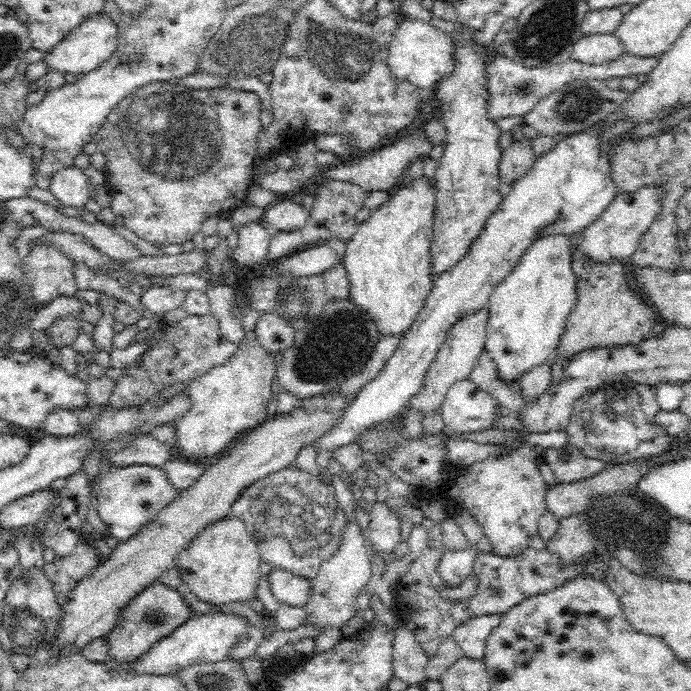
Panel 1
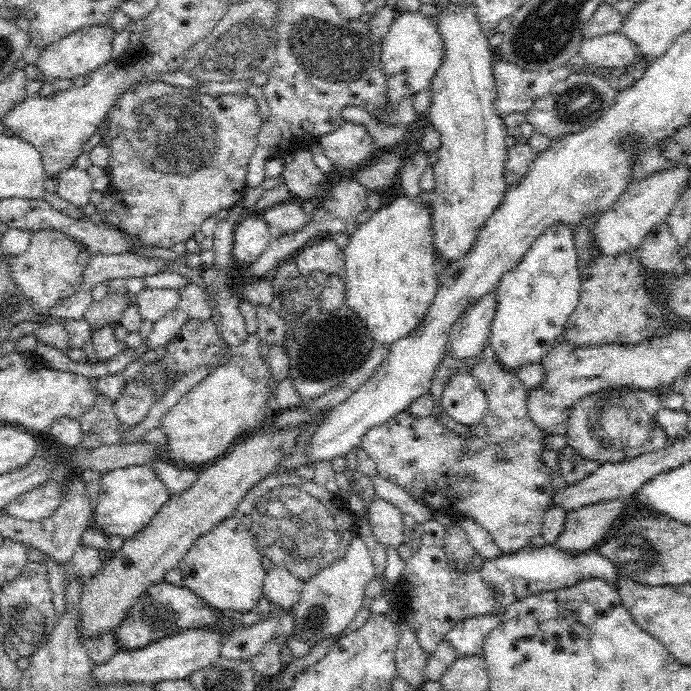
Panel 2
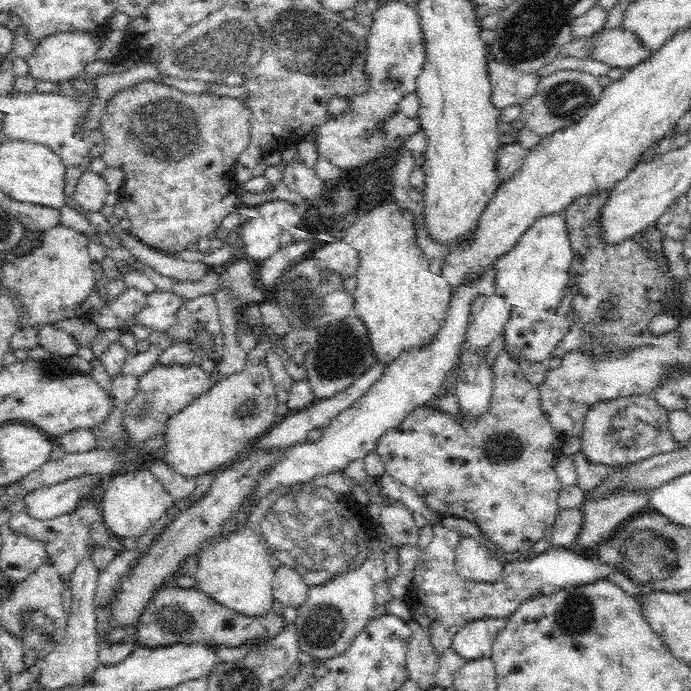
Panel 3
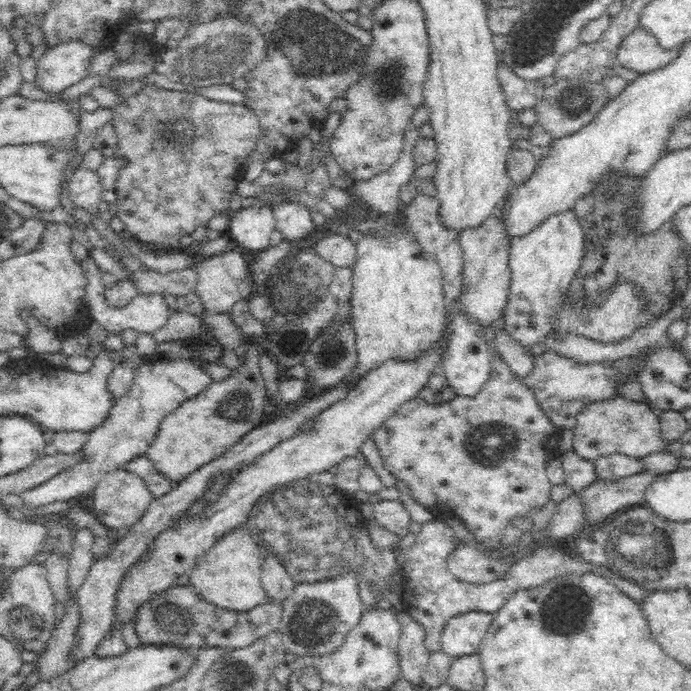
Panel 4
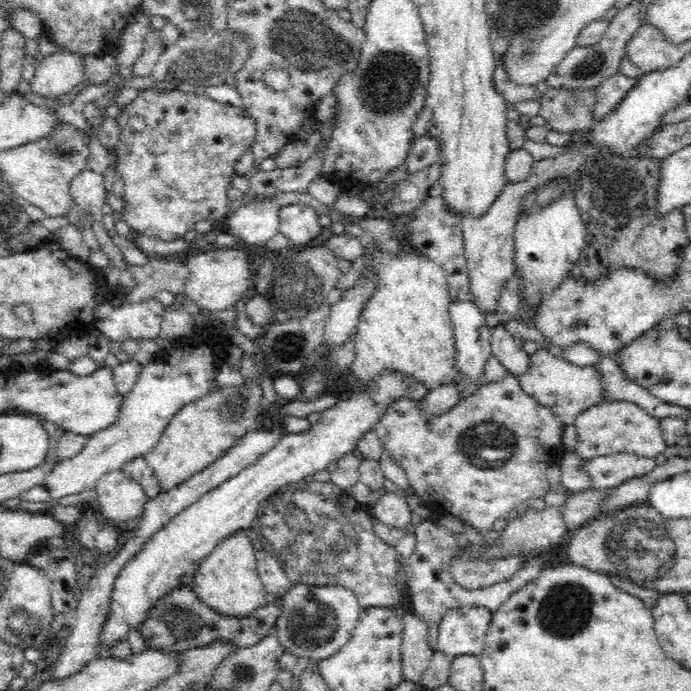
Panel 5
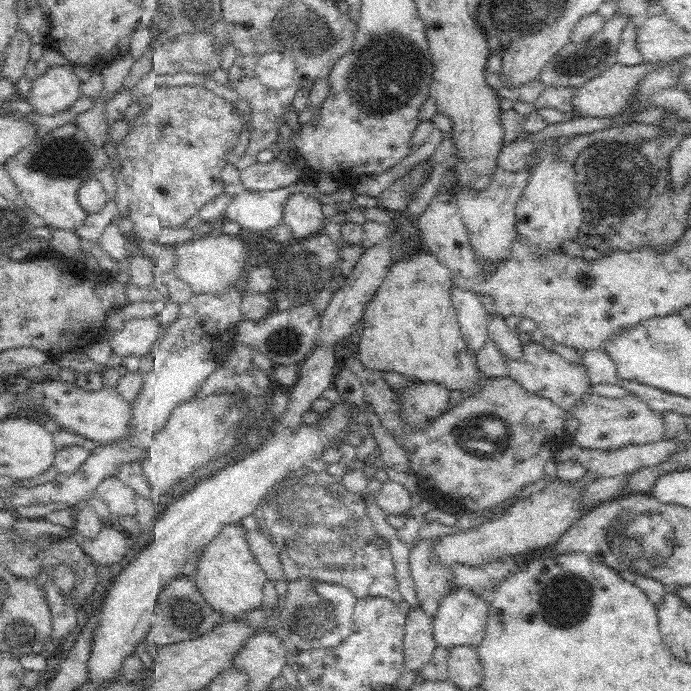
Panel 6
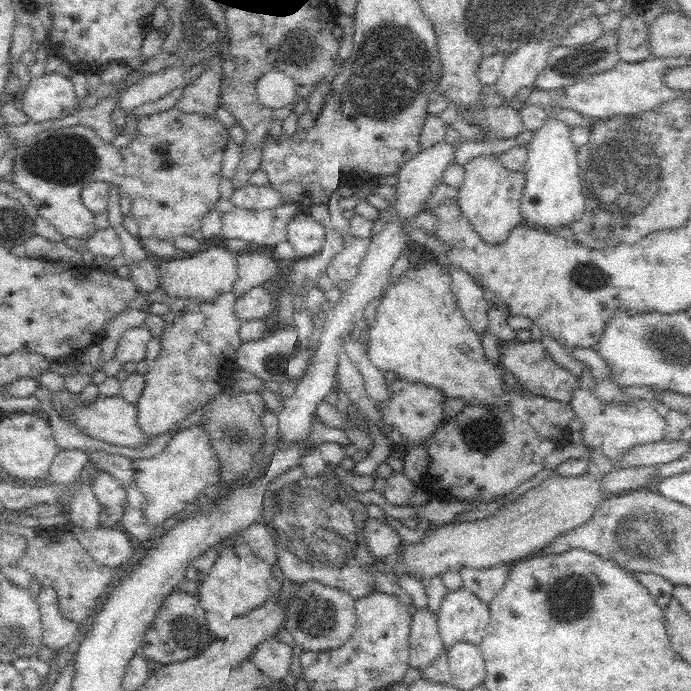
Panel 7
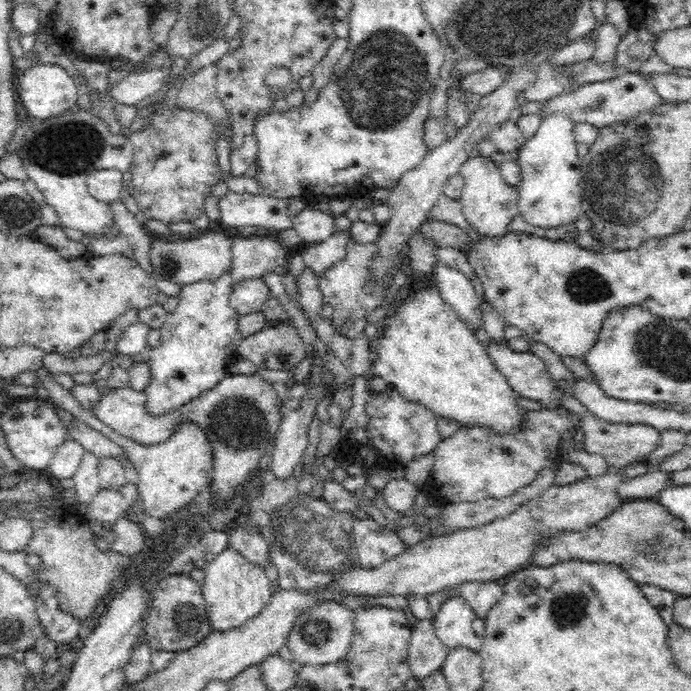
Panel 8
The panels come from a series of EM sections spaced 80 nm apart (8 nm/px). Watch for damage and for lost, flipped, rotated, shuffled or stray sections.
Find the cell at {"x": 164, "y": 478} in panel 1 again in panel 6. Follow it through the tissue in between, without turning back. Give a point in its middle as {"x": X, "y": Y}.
{"x": 121, "y": 500}

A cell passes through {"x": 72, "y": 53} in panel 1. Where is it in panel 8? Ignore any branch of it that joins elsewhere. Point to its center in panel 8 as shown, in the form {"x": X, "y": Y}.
{"x": 47, "y": 91}

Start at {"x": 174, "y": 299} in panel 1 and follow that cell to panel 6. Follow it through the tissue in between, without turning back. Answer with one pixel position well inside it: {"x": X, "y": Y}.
{"x": 139, "y": 337}

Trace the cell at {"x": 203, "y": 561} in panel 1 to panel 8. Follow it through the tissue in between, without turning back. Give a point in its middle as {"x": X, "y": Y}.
{"x": 235, "y": 591}

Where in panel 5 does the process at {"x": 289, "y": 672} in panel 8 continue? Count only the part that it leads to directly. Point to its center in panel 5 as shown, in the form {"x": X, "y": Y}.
{"x": 252, "y": 670}

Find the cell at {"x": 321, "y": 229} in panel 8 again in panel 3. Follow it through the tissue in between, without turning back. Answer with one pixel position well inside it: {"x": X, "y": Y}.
{"x": 281, "y": 215}

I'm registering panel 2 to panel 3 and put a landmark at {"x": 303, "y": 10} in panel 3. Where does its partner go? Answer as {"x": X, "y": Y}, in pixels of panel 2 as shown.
{"x": 313, "y": 14}

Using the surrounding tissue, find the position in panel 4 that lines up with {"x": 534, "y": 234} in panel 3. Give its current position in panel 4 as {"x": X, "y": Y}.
{"x": 544, "y": 238}

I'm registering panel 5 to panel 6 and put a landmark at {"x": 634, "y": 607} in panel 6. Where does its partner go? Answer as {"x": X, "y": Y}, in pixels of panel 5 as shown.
{"x": 635, "y": 616}

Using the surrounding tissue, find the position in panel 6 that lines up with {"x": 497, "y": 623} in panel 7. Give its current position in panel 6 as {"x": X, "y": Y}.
{"x": 494, "y": 625}

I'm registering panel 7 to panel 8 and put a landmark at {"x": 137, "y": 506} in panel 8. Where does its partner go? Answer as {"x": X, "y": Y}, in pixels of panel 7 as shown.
{"x": 135, "y": 517}

